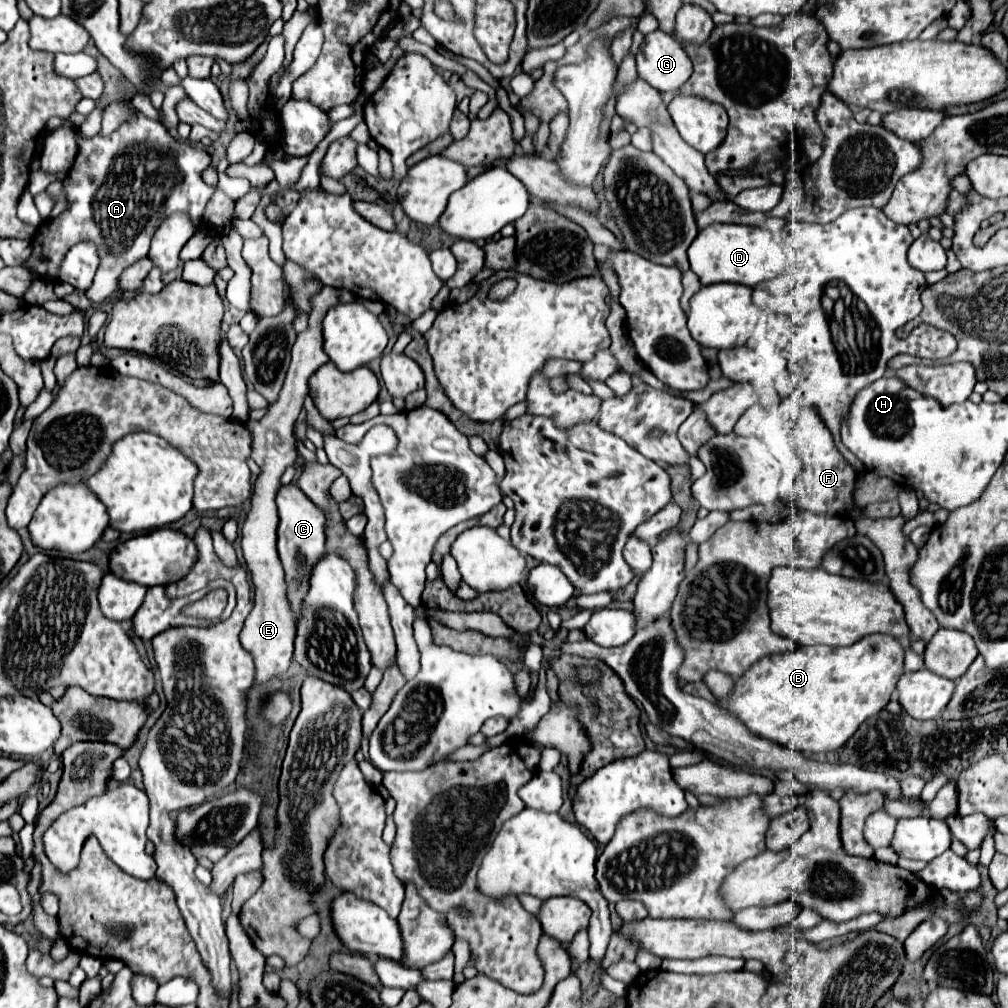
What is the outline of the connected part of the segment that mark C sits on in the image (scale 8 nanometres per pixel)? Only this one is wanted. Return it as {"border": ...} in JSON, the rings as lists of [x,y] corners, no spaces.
{"border":[[[294,484],[278,488],[276,506],[278,506],[278,516],[280,516],[280,524],[278,524],[278,554],[280,554],[280,560],[282,560],[284,572],[286,572],[288,600],[292,604],[292,612],[298,618],[300,602],[306,596],[306,590],[308,590],[308,572],[326,554],[324,516],[322,516],[322,512],[318,512],[318,508]]]}

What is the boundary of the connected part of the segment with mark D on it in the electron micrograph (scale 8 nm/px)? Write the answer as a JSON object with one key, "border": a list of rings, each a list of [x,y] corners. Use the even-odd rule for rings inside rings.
{"border":[[[710,224],[700,230],[688,248],[688,258],[692,272],[698,274],[704,286],[716,282],[736,282],[752,288],[758,282],[780,276],[786,266],[784,248],[768,230],[742,224]]]}

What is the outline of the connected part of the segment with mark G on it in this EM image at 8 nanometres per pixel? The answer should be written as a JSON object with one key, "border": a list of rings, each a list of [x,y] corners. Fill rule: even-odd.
{"border":[[[654,30],[646,34],[636,54],[636,70],[658,92],[678,92],[692,74],[692,62],[670,34]]]}

